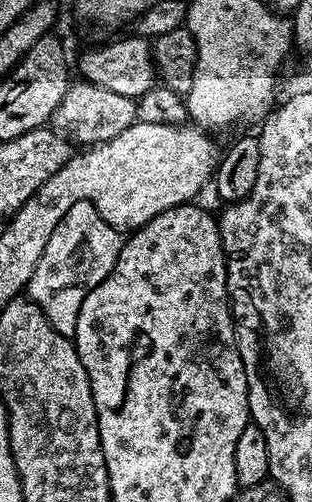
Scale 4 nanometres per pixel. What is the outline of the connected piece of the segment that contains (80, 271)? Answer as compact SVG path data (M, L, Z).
M81 201L68 207L68 215L56 223L28 286L30 300L42 309L56 331L73 338L80 303L116 267L123 244L123 234L108 224L92 203Z

